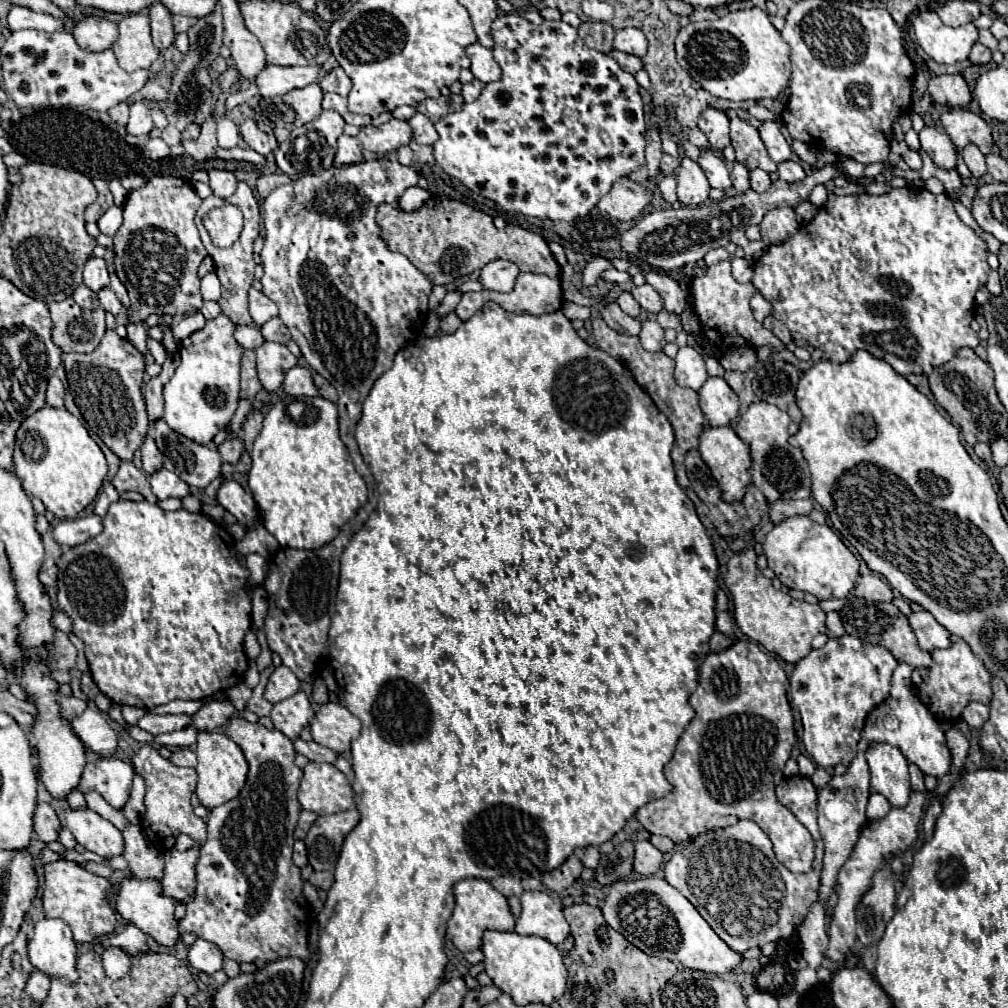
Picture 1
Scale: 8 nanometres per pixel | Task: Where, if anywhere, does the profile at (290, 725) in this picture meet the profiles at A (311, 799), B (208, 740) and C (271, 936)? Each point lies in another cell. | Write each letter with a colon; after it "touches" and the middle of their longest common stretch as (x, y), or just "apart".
A: apart
B: apart
C: touches (284, 734)

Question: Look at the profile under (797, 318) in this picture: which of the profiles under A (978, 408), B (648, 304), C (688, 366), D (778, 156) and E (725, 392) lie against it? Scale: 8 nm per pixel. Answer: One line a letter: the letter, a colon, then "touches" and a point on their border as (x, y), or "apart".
A: touches (950, 359)
B: apart
C: apart
D: apart
E: apart

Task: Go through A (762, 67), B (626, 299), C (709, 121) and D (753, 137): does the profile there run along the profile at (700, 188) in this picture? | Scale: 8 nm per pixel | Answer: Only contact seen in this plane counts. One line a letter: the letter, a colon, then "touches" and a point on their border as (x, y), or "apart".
A: apart
B: apart
C: apart
D: apart

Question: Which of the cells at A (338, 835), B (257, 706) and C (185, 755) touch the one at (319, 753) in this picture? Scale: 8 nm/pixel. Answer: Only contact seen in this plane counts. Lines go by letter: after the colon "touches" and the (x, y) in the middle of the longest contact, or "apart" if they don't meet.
A: apart
B: apart
C: apart

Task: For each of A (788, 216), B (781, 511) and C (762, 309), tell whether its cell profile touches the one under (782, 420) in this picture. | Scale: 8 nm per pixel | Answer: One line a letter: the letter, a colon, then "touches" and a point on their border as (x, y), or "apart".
A: apart
B: touches (790, 498)
C: apart

